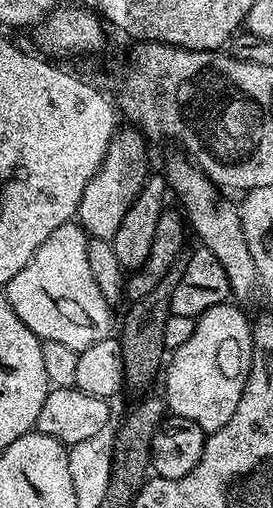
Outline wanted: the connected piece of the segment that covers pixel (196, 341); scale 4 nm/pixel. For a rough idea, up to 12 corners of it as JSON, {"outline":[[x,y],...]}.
{"outline":[[232,301],[171,352],[162,398],[205,433],[234,417],[252,323]]}

